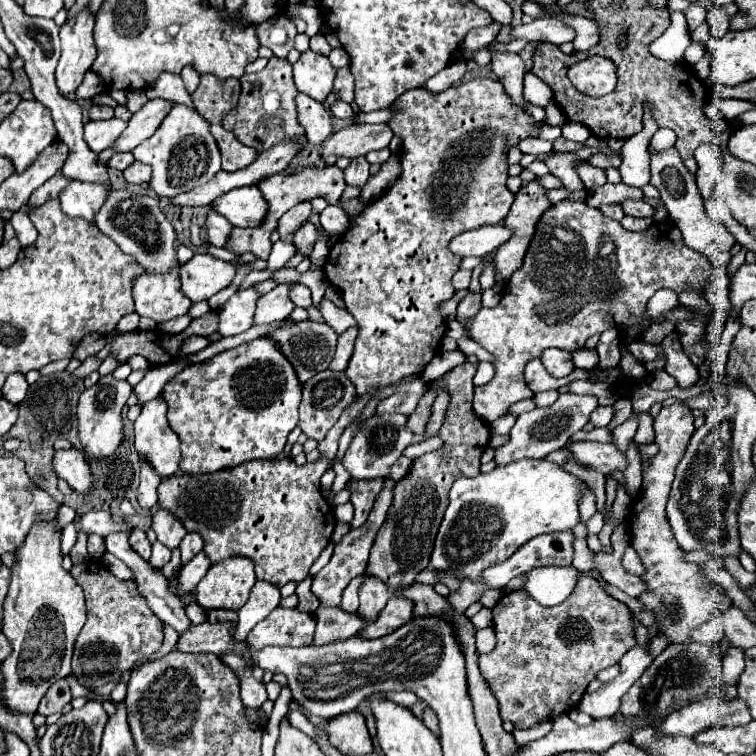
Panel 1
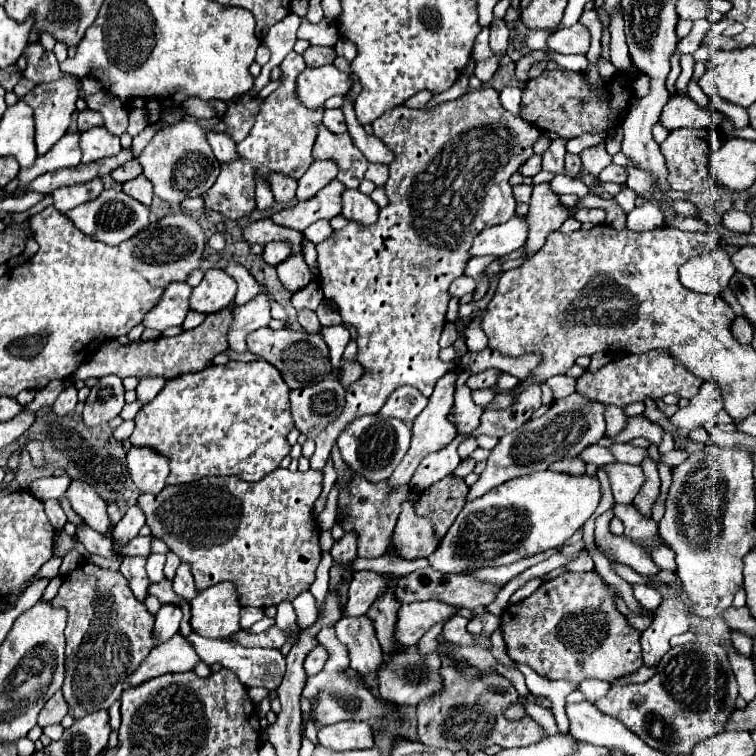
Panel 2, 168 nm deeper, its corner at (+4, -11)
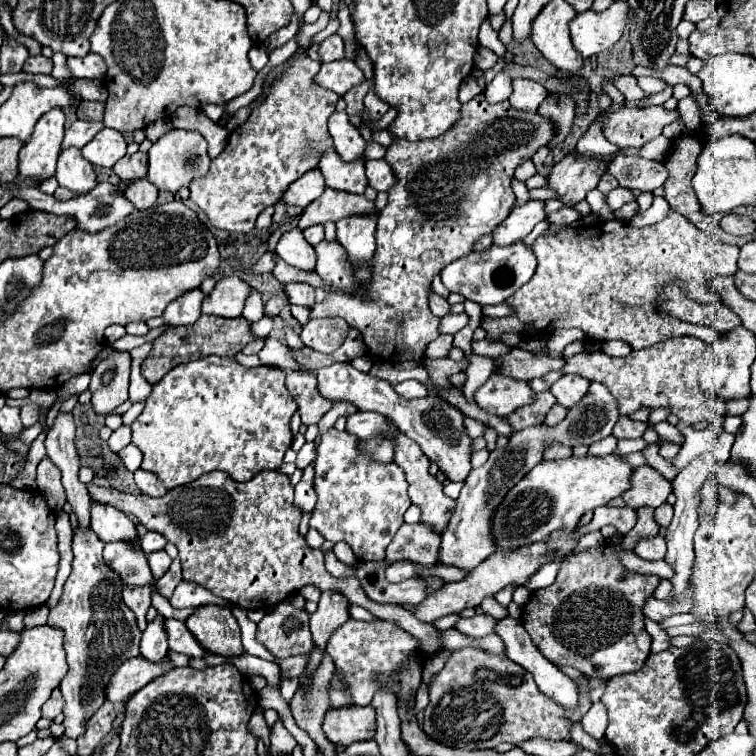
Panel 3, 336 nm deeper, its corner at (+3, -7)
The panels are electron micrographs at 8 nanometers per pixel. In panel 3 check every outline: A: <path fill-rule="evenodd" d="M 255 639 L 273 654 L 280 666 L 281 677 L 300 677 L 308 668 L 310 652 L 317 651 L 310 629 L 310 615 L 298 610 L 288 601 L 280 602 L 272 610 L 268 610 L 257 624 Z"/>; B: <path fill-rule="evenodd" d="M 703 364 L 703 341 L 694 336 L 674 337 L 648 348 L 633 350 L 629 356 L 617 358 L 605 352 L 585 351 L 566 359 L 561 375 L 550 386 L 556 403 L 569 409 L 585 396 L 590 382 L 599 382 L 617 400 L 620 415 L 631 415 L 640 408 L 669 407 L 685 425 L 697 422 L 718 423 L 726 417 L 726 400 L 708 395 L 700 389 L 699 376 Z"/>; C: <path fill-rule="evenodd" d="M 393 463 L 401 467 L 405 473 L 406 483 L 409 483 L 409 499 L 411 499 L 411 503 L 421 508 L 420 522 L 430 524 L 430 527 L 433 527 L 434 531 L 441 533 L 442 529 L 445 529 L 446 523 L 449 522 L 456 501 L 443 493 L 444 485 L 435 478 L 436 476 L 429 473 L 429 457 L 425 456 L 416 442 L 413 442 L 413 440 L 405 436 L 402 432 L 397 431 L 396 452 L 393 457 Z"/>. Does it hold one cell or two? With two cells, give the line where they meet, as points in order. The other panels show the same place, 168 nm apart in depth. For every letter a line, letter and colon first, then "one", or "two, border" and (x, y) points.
A: two, border (308, 654), (306, 652), (299, 653), (277, 660)
B: two, border (564, 373), (581, 375), (589, 383)
C: one

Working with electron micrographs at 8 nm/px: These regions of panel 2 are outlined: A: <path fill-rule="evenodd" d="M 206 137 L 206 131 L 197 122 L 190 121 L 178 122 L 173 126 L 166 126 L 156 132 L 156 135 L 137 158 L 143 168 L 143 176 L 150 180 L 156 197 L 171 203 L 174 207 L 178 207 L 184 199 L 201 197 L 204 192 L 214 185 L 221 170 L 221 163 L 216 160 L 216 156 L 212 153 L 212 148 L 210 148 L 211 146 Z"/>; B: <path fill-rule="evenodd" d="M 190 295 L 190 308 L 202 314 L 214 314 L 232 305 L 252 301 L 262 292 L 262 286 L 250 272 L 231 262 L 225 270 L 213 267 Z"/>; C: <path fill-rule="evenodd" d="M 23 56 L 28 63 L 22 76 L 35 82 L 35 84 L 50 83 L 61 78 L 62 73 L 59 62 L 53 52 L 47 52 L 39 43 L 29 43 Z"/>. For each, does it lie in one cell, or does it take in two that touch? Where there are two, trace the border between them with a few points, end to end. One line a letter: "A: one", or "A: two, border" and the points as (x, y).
A: one
B: two, border (224, 271), (236, 282), (233, 304)
C: one

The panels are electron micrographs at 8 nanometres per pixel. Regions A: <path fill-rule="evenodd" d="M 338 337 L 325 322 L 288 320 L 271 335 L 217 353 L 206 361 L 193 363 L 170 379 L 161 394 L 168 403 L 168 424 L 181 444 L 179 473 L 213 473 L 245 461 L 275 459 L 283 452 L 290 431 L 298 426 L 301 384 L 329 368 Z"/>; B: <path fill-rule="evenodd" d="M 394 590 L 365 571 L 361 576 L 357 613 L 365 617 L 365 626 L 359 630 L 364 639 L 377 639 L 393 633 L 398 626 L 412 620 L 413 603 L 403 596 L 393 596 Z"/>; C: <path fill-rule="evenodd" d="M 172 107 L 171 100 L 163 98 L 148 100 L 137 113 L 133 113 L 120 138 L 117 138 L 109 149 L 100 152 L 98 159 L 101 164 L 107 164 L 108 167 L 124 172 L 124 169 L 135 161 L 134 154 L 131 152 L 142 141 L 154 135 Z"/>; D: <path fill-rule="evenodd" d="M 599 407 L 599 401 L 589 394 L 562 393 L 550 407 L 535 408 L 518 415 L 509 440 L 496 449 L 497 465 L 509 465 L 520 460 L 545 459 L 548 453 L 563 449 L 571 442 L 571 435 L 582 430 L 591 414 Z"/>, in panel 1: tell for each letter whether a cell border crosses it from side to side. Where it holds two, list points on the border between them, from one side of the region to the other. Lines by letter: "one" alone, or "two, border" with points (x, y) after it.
A: two, border (269, 335), (276, 341), (277, 347), (288, 359), (301, 383)
B: two, border (392, 596), (385, 602), (375, 619), (365, 624)
C: two, border (130, 152), (117, 151), (106, 161), (107, 163)
D: one

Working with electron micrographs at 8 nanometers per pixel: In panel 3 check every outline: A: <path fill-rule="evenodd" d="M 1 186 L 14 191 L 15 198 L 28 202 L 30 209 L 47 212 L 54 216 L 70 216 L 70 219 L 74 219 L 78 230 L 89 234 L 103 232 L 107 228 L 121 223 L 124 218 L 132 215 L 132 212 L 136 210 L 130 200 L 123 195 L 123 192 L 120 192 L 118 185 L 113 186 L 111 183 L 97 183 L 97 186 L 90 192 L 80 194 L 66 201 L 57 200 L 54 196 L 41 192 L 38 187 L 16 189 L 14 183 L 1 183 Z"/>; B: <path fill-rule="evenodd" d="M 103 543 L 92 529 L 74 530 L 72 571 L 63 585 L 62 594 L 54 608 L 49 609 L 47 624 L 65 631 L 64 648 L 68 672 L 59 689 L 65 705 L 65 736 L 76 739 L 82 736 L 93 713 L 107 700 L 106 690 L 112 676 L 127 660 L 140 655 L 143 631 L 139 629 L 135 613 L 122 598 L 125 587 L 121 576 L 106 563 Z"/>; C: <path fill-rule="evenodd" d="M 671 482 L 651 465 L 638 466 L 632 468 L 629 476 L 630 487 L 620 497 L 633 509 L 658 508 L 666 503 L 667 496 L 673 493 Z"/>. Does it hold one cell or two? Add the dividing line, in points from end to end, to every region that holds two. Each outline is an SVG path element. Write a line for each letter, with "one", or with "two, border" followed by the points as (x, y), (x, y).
A: one
B: one
C: one

